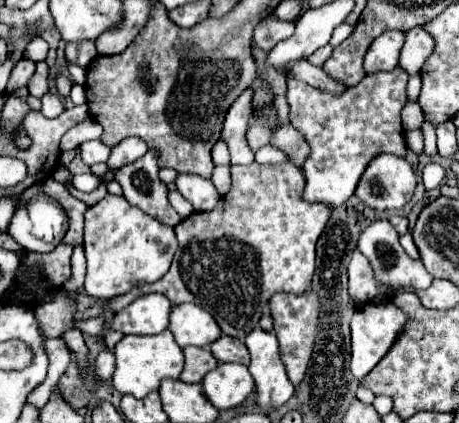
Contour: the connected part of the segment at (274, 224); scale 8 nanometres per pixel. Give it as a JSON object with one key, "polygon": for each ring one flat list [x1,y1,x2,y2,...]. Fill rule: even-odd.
{"polygon":[[253,163,249,167,233,165,231,167,233,185,225,197,219,199,215,209,193,213,183,219,175,227,175,235,179,241,179,249,173,257,171,269,165,277,155,283,133,287,129,293,113,297,111,301,97,301,85,313,83,319,97,317,103,311,119,313,137,297,147,293,167,293,173,305,179,303,195,303,213,315,217,325,225,335,245,339,257,325,263,313,263,307,275,293,295,293,301,295,311,287,311,279,315,273,315,245,331,217,333,207,325,203,307,203,303,199,305,175,303,169,293,163,281,165,259,165]]}

